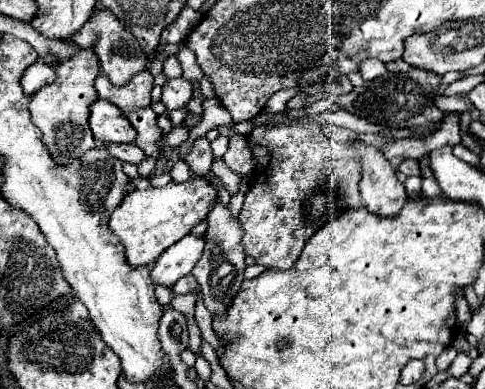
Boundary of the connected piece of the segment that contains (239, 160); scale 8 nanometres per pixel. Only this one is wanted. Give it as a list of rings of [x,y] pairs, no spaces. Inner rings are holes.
[[[219,126],[217,130],[220,134],[230,139],[229,149],[226,151],[223,160],[236,175],[240,175],[240,179],[248,177],[254,171],[254,161],[252,161],[252,151],[246,145],[244,135],[236,133],[233,129],[226,126]]]

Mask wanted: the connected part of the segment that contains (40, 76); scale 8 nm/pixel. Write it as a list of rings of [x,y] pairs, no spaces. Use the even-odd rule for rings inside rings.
[[[32,63],[26,73],[20,79],[20,85],[26,95],[36,93],[40,87],[52,83],[56,77],[56,65],[46,65],[46,63]]]

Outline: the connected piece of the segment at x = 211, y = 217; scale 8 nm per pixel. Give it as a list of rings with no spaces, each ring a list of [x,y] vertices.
[[[220,199],[214,201],[206,221],[208,221],[208,229],[204,233],[204,241],[206,241],[204,255],[192,269],[192,275],[196,277],[196,281],[202,287],[206,309],[214,315],[222,315],[226,311],[226,305],[232,301],[230,297],[234,297],[238,293],[240,283],[244,279],[246,255],[244,255],[244,245],[242,245],[242,225],[240,225],[238,217],[232,215],[230,207],[220,203]]]

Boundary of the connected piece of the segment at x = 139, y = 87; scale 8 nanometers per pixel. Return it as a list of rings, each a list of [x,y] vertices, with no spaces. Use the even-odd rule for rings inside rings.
[[[144,69],[138,77],[132,77],[126,85],[110,85],[106,73],[98,73],[96,91],[102,99],[118,105],[122,111],[134,111],[150,105],[150,91],[154,87],[152,75]]]

